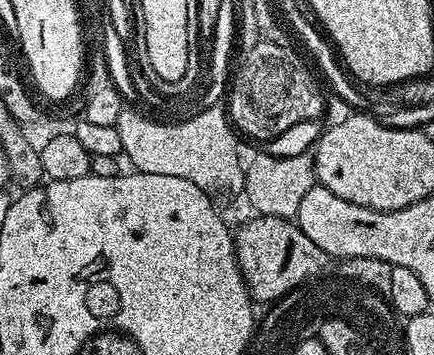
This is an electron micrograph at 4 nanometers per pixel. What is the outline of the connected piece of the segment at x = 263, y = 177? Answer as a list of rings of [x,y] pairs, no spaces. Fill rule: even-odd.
[[[250,142],[236,145],[244,196],[257,215],[293,219],[303,198],[315,187],[315,157],[308,153],[280,158],[258,148],[261,147]]]

